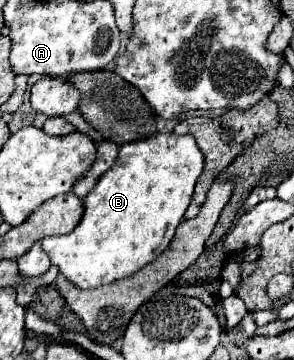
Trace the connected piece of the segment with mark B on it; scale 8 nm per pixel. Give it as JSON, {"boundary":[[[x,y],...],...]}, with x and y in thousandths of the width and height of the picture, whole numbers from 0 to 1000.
{"boundary":[[[537,367],[517,383],[415,400],[381,467],[286,550],[286,594],[265,628],[224,656],[150,661],[143,689],[177,733],[272,800],[333,800],[442,767],[537,717],[578,678],[646,567],[687,461],[694,433],[653,378]]]}

